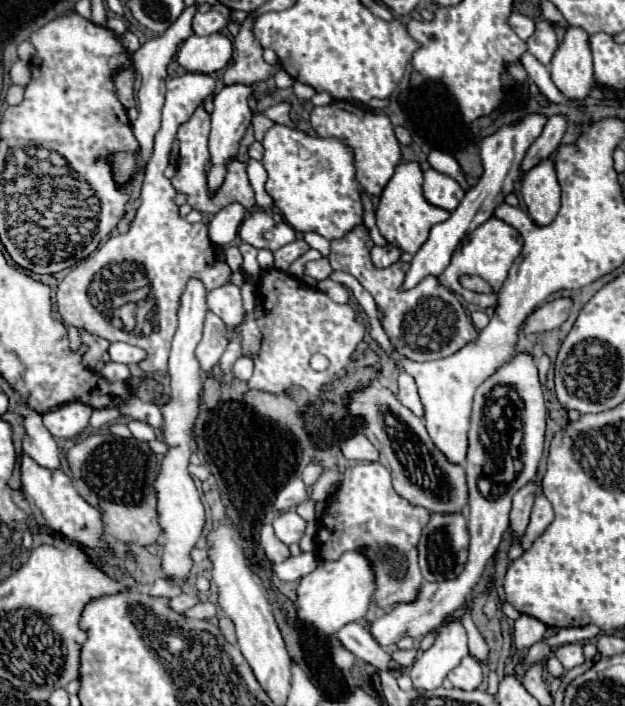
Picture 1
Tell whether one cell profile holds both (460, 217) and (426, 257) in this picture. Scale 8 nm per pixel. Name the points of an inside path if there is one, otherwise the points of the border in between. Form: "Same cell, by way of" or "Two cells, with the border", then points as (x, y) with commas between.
Same cell, by way of (437, 252)

